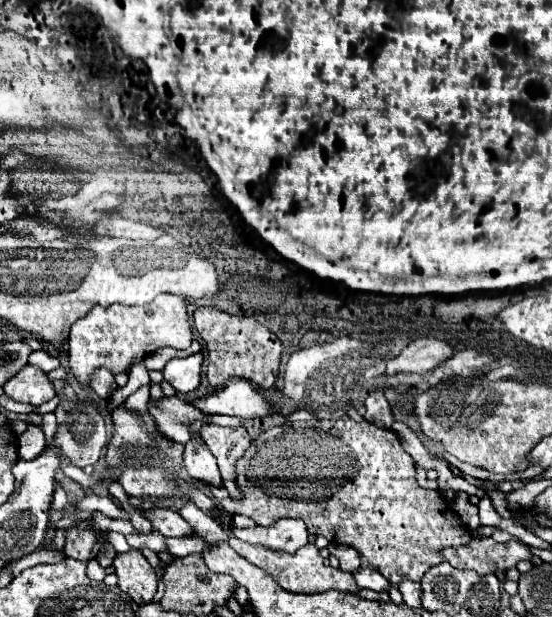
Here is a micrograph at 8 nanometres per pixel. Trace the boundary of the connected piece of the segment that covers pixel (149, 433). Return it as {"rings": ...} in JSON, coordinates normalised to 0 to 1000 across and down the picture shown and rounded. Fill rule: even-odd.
{"rings":[[[263,624],[263,627],[248,630],[241,640],[234,640],[216,660],[208,660],[208,666],[201,666],[205,702],[201,702],[201,708],[197,708],[194,721],[190,721],[190,754],[212,760],[212,767],[216,767],[212,783],[237,806],[310,806],[310,809],[317,809],[317,806],[328,806],[328,789],[310,773],[313,773],[313,767],[321,767],[332,757],[332,728],[335,728],[335,718],[313,715],[313,712],[299,708],[284,695],[270,663],[266,663],[266,653],[270,653],[270,627]]]}

